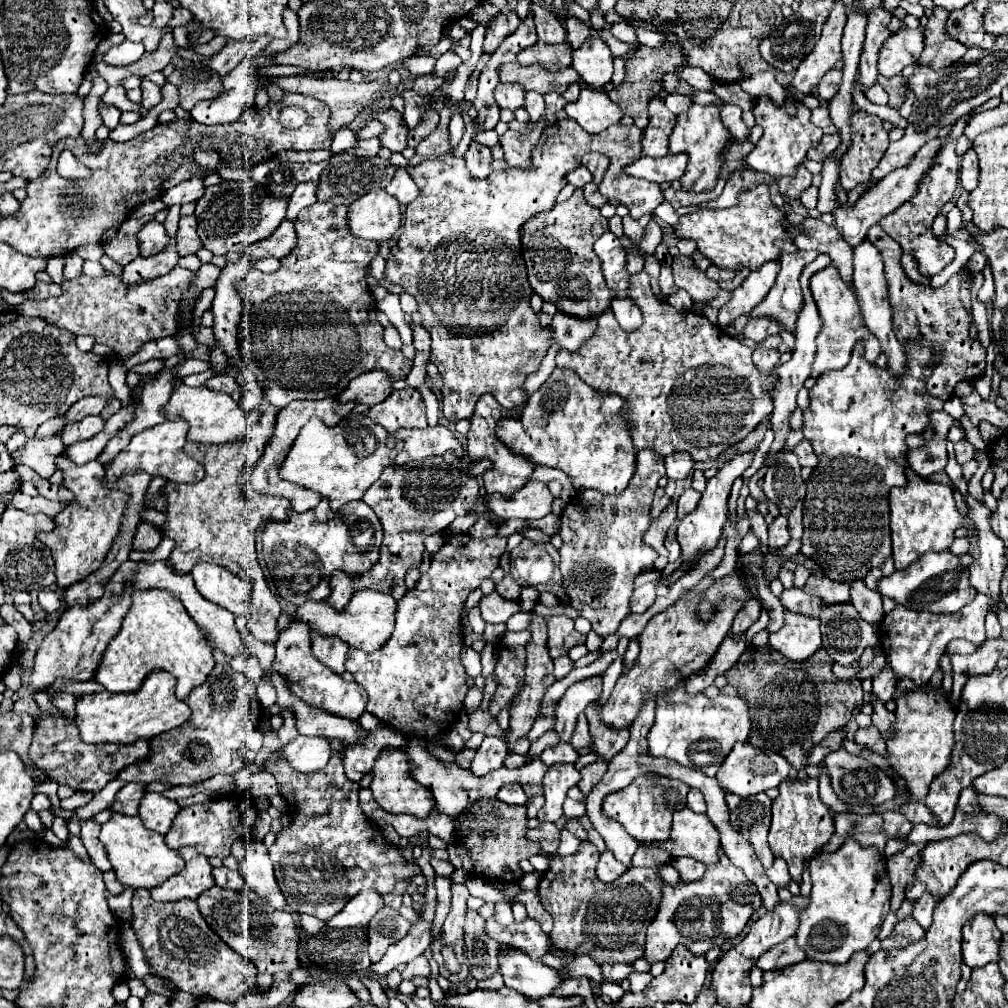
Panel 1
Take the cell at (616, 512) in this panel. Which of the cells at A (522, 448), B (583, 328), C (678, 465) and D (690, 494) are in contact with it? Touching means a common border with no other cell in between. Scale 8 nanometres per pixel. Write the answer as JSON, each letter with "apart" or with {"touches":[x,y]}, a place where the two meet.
{"A":{"touches":[622,490]},"B":"apart","C":{"touches":[664,465]},"D":"apart"}

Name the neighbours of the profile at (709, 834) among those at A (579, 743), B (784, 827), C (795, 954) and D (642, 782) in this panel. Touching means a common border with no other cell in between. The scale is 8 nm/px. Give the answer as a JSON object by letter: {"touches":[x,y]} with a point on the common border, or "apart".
{"A":"apart","B":"apart","C":"apart","D":{"touches":[672,825]}}

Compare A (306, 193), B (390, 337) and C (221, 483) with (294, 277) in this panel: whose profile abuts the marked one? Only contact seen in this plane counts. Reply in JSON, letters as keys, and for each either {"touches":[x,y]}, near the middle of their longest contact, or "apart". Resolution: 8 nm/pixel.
{"A":{"touches":[302,210]},"B":{"touches":[387,344]},"C":{"touches":[272,404]}}

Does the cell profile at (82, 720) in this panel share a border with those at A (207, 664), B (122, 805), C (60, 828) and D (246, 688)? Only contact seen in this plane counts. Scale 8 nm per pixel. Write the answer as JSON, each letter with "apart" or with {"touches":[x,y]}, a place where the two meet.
{"A":{"touches":[145,679]},"B":"apart","C":"apart","D":{"touches":[176,726]}}

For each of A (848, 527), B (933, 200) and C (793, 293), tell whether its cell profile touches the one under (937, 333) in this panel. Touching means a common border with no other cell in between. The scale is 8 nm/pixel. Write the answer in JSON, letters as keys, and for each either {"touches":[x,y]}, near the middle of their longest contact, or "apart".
{"A":{"touches":[931,369]},"B":{"touches":[891,237]},"C":"apart"}

